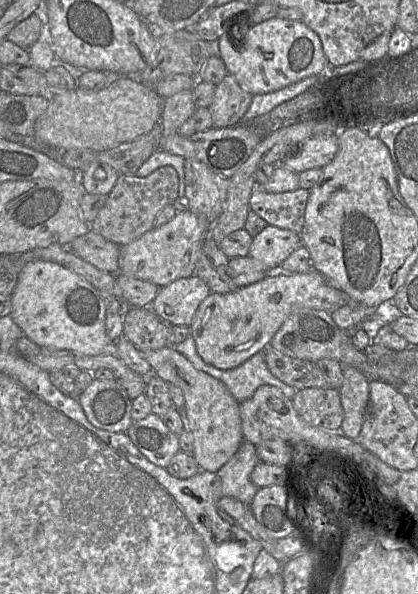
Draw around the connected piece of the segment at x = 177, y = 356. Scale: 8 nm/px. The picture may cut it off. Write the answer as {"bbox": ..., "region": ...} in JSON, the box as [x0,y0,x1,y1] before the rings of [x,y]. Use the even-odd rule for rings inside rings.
{"bbox":[141,345,244,471],"region":[[[172,345],[141,353],[152,366],[155,375],[183,390],[185,404],[180,411],[184,416],[186,427],[193,435],[193,456],[202,470],[218,471],[234,456],[244,441],[240,402],[234,398],[223,382],[195,368]]]}

